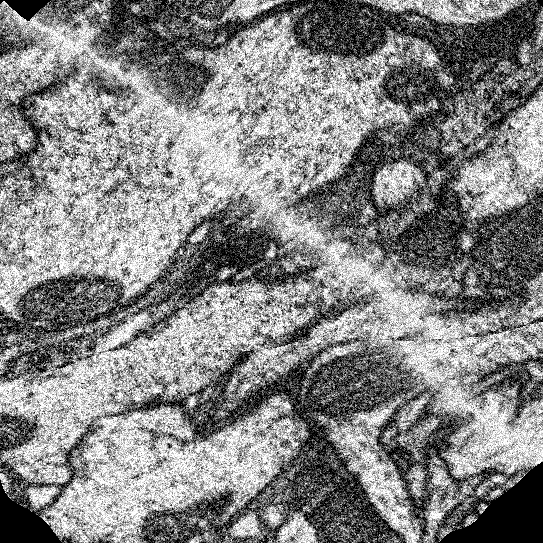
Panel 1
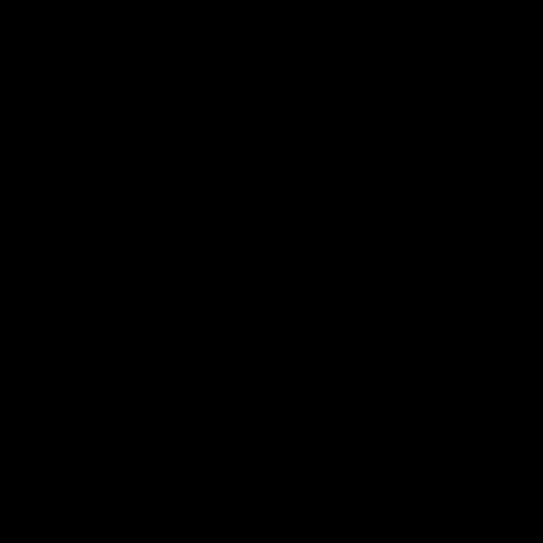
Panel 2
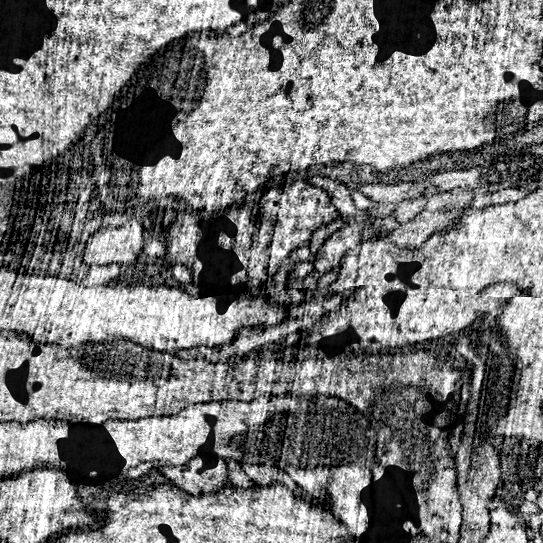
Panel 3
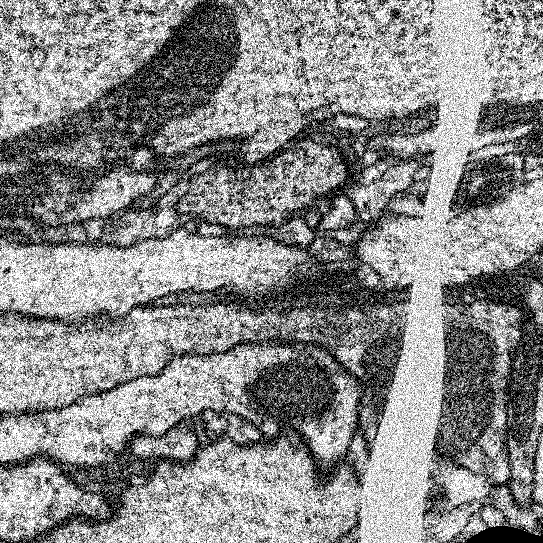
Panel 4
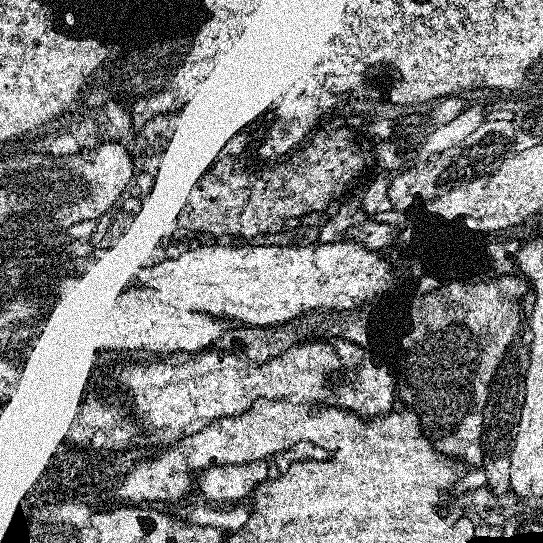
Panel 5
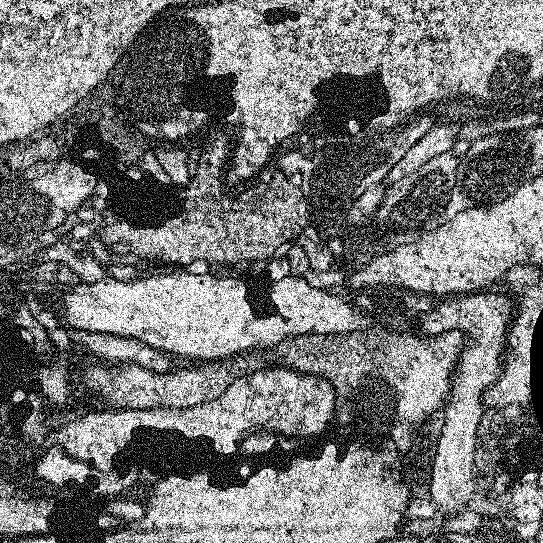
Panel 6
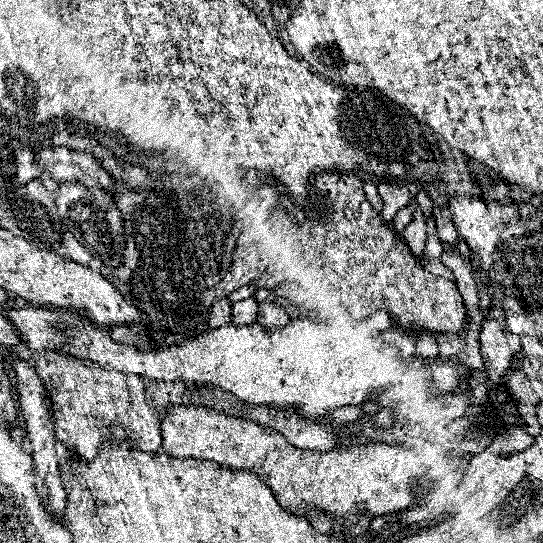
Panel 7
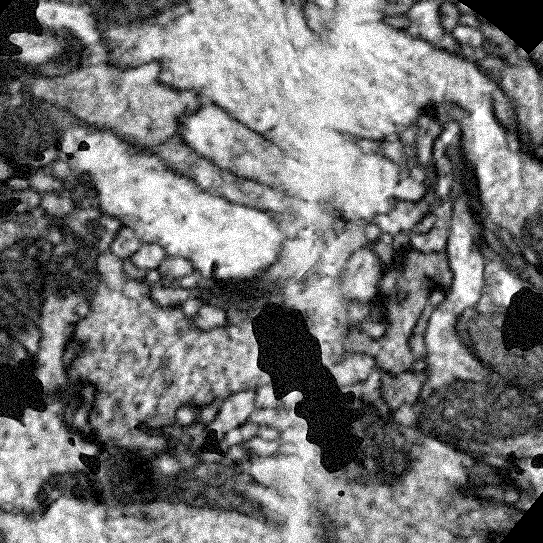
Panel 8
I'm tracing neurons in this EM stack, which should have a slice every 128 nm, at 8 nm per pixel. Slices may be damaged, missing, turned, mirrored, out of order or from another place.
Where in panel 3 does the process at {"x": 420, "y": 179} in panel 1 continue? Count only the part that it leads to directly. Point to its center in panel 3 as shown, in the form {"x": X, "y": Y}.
{"x": 113, "y": 245}

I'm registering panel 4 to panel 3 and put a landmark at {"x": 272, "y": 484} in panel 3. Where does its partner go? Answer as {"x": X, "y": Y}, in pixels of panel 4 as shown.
{"x": 248, "y": 446}

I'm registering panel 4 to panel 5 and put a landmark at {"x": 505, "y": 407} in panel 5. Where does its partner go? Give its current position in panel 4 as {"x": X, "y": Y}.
{"x": 532, "y": 405}

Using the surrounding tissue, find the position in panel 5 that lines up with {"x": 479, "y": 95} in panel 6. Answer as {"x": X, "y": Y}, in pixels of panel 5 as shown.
{"x": 533, "y": 72}

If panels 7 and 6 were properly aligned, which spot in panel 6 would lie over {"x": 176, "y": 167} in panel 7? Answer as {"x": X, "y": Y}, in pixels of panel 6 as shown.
{"x": 366, "y": 139}

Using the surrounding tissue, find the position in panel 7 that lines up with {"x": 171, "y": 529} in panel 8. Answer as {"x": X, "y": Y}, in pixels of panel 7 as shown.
{"x": 428, "y": 103}

